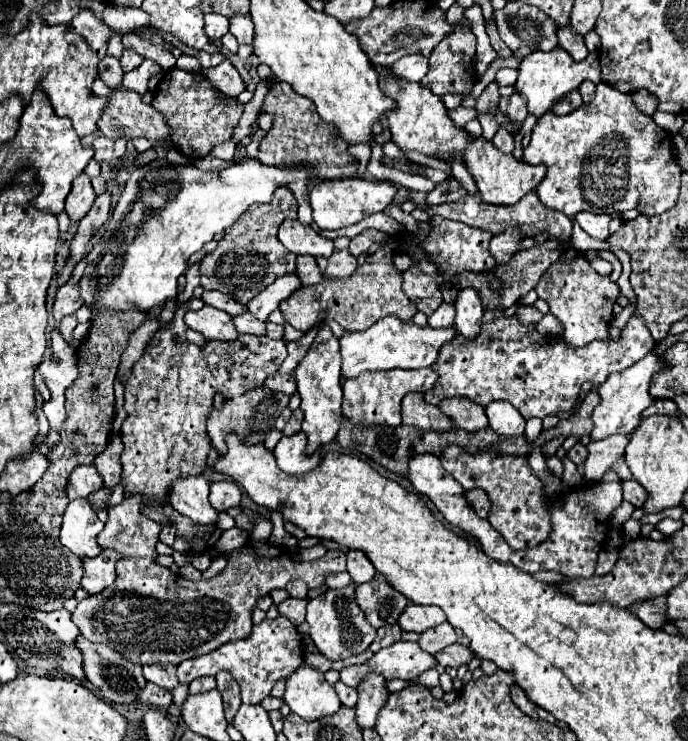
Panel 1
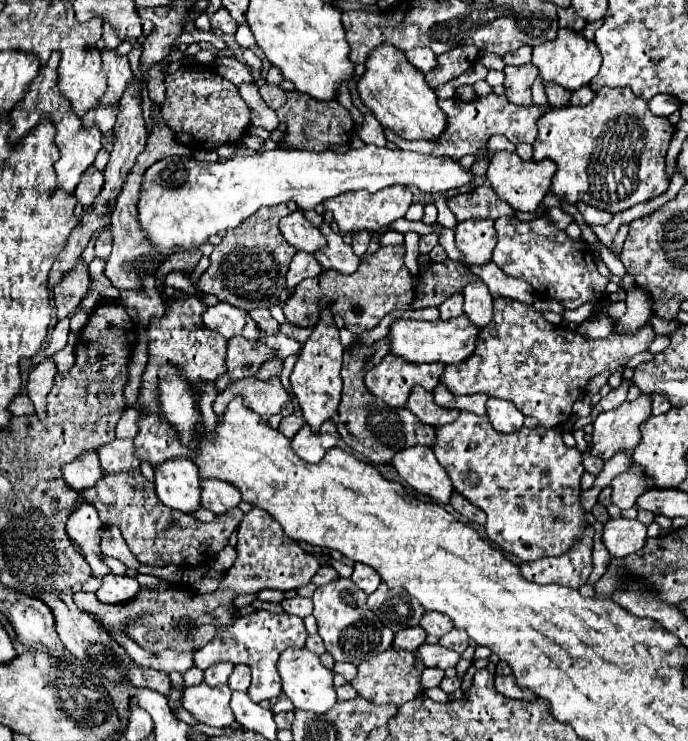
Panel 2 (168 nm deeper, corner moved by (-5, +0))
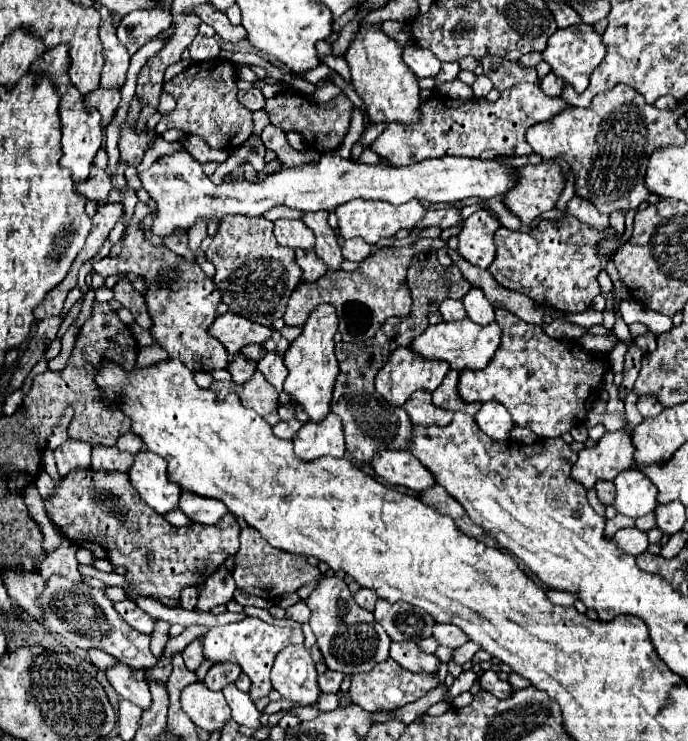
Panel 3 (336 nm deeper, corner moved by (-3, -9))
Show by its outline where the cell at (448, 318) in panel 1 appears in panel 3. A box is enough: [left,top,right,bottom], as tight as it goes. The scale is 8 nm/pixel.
[440,299,466,321]

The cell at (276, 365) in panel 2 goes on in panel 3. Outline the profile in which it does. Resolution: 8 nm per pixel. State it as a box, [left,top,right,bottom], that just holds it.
[226,355,256,385]

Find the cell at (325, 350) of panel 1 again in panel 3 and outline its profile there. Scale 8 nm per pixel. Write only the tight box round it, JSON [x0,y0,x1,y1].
[284,303,338,421]

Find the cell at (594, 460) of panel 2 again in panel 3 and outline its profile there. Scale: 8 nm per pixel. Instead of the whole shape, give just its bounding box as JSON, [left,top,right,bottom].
[596,481,616,505]

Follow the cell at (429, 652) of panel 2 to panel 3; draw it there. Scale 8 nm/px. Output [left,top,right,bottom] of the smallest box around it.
[390,643,438,673]

